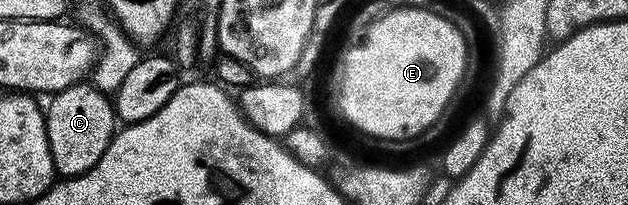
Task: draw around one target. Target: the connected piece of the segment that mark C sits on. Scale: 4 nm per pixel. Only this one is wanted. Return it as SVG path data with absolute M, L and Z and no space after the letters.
M78 83L52 94L48 101L49 109L47 105L44 115L54 170L62 178L78 177L91 171L91 167L103 159L103 151L107 151L119 125L112 100L92 83Z

